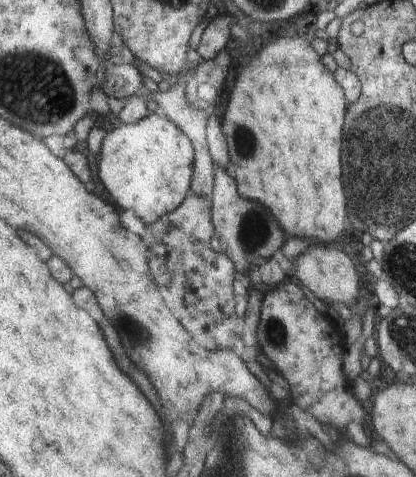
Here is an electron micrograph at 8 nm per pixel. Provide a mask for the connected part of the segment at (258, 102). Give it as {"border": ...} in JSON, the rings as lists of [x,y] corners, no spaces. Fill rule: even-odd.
{"border":[[[281,38],[275,44],[267,46],[265,50],[261,50],[237,76],[231,98],[229,98],[229,106],[227,112],[223,116],[223,132],[227,136],[227,144],[229,144],[229,156],[231,162],[229,166],[235,168],[235,178],[239,178],[237,184],[238,194],[242,198],[257,200],[263,202],[263,206],[271,206],[271,210],[275,210],[275,218],[279,218],[279,222],[283,222],[283,226],[287,226],[287,234],[291,236],[305,236],[309,240],[313,240],[315,244],[331,244],[335,240],[339,240],[341,232],[345,230],[345,220],[347,220],[347,212],[345,212],[345,196],[343,196],[343,186],[341,186],[341,130],[343,130],[343,118],[345,118],[345,96],[341,86],[335,82],[333,74],[321,64],[317,52],[303,40],[299,38]],[[279,116],[287,116],[291,120],[277,120]]]}

